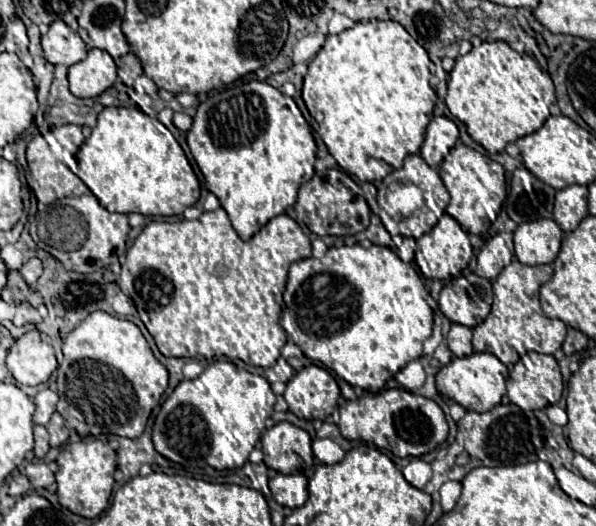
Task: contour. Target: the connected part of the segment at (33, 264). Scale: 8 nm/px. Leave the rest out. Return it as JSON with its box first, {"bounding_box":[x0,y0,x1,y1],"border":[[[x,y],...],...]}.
{"bounding_box":[20,258,43,288],"border":[[[30,258],[22,268],[20,268],[20,274],[26,278],[26,282],[36,288],[36,282],[38,282],[38,276],[42,274],[43,266],[41,260],[38,258]]]}

